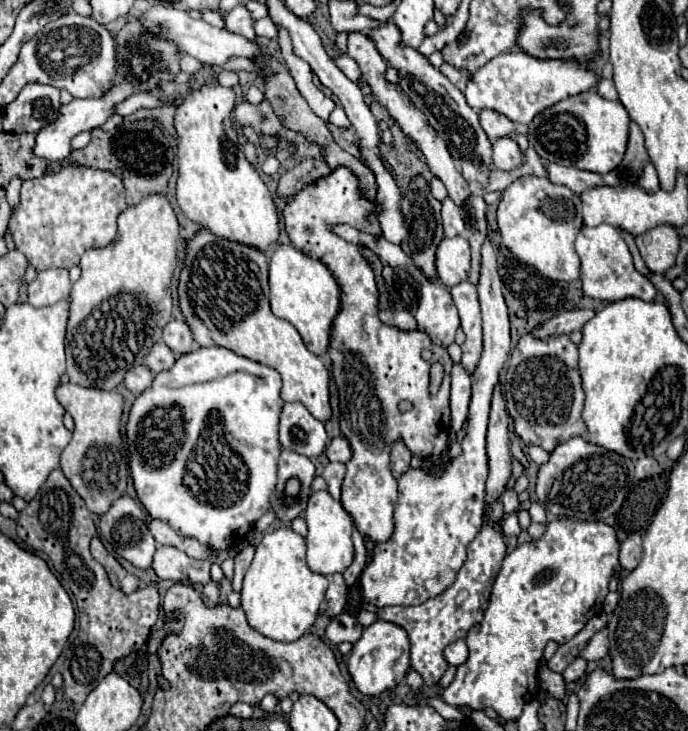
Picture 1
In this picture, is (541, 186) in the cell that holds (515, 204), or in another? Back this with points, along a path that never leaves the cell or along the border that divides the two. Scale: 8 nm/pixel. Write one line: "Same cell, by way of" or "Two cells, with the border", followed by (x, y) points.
Same cell, by way of (539, 186)

